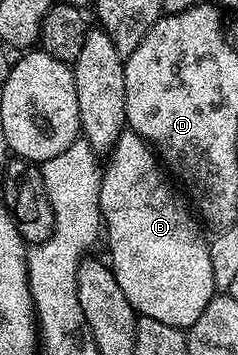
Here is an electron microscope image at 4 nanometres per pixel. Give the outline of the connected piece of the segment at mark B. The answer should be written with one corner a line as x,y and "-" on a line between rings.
129,128
123,130
116,140
114,149
105,159
100,173
102,183
98,195
104,223
104,238
110,241
108,262
128,304
132,304
135,314
141,317
172,324
181,330
189,329
189,326
200,318
200,312
204,312
204,308
208,308
208,304
216,296
210,247
207,239
202,239
202,234
198,231
199,223
195,215
189,209
186,211
181,200
174,195
174,190
170,187
171,179
160,165
150,143

